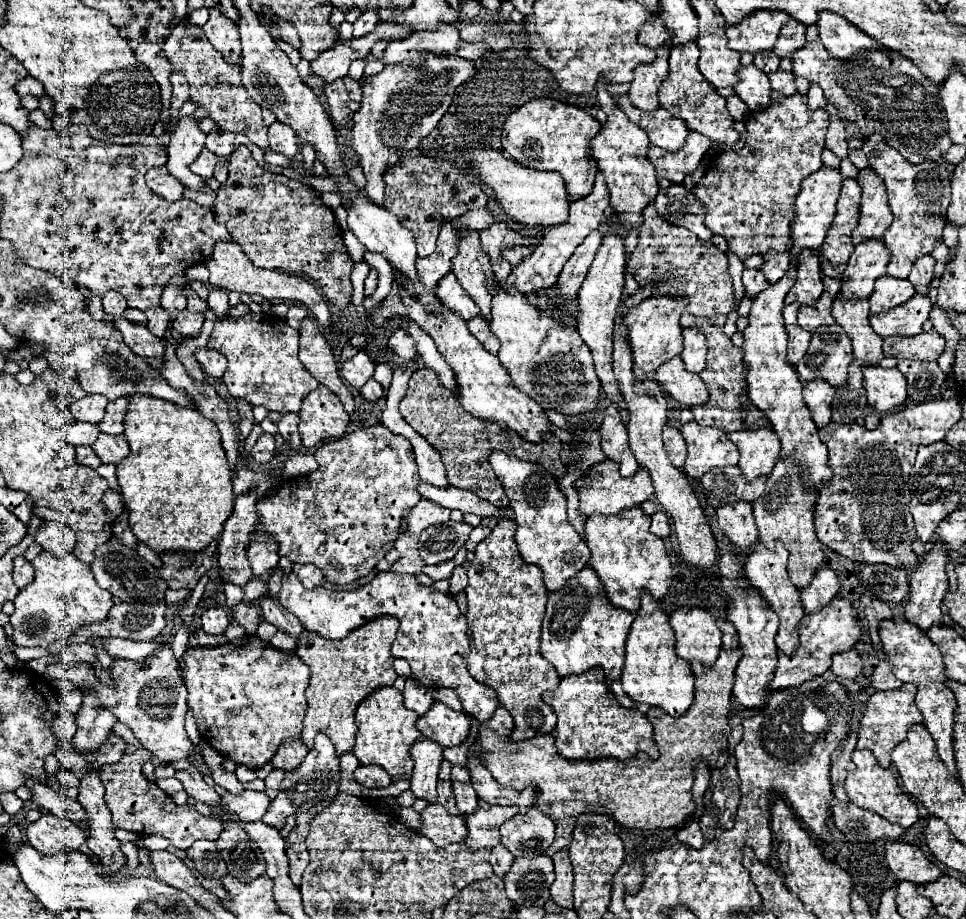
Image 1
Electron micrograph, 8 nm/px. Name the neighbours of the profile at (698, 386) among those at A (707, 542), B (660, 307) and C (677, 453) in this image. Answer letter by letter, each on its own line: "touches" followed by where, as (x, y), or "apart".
A: touches (660, 385)
B: touches (664, 361)
C: apart

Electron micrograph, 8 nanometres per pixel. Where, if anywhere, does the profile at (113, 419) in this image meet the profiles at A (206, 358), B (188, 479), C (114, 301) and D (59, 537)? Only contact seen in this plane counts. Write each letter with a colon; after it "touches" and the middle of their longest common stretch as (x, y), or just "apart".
A: apart
B: touches (125, 415)
C: apart
D: apart

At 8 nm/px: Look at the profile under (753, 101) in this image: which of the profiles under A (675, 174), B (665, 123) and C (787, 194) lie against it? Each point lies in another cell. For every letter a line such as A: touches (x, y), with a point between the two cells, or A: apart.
A: apart
B: apart
C: touches (767, 106)

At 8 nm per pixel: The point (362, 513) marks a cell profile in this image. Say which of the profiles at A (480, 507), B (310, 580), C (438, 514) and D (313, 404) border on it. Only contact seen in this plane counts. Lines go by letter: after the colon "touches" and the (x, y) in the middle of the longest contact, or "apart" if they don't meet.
A: touches (418, 491)
B: touches (313, 565)
C: touches (408, 514)
D: touches (338, 437)

